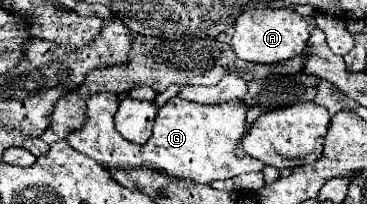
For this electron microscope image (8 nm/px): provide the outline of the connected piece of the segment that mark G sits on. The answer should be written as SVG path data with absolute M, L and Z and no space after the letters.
M103 92L95 94L87 100L87 114L85 114L85 124L69 132L65 136L65 142L81 152L87 154L89 158L97 160L105 168L113 166L147 166L153 170L163 170L169 176L179 176L179 178L191 178L195 182L209 184L213 180L225 180L225 178L235 178L245 172L259 172L263 168L263 162L243 156L239 158L235 154L237 142L241 140L245 132L245 104L241 102L227 102L219 106L205 106L205 104L195 104L187 102L179 96L167 100L157 116L155 116L155 126L149 142L143 146L131 144L125 140L113 124L113 116L119 106L119 94L113 92Z

